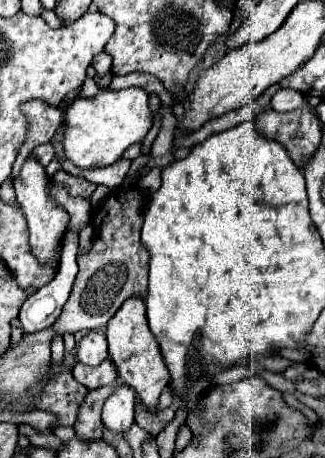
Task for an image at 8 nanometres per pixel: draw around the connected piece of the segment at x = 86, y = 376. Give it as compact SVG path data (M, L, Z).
M106 359L104 363L96 365L96 367L90 367L90 365L82 365L78 363L72 371L74 379L84 385L86 389L98 389L98 387L104 387L104 385L114 385L116 379L118 379L118 373L116 373L116 367L110 363L110 359Z

